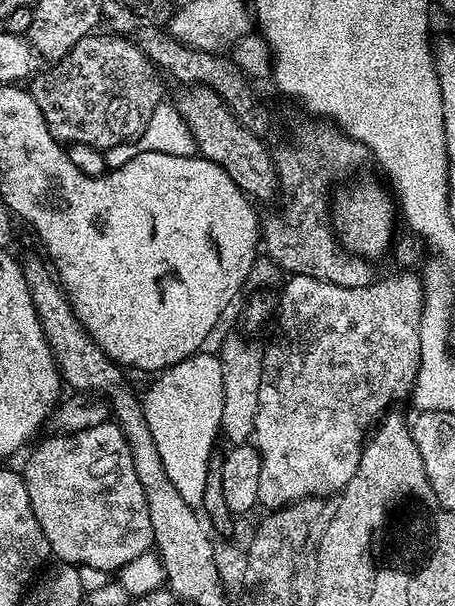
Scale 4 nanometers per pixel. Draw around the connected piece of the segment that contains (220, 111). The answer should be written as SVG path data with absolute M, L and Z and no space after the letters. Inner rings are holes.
M187 86L181 91L176 102L180 116L188 124L194 137L194 145L201 157L212 160L212 164L220 164L232 180L236 180L239 188L251 199L259 203L270 202L279 197L278 173L274 168L271 151L259 135L242 126L242 122L226 107L224 100L207 86Z

